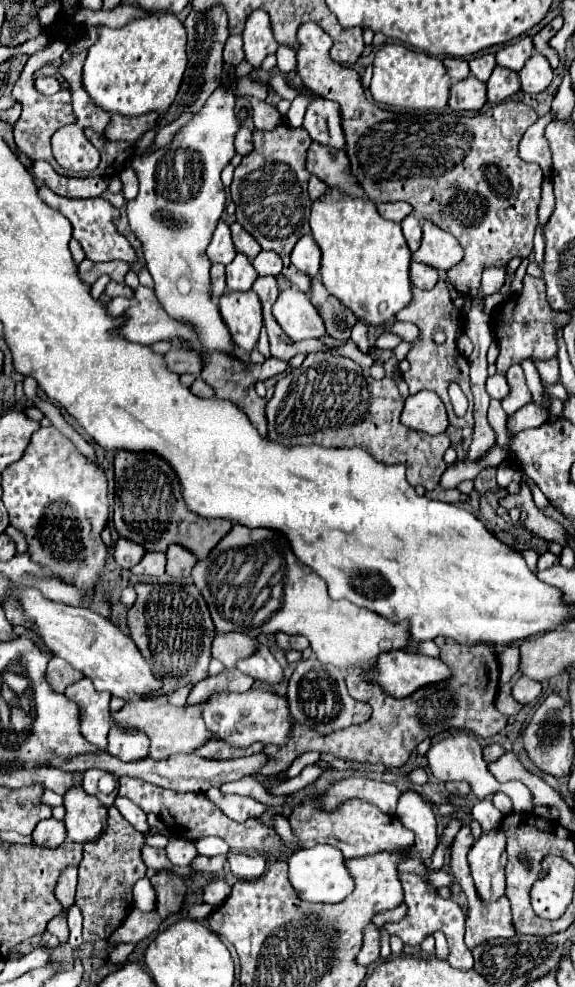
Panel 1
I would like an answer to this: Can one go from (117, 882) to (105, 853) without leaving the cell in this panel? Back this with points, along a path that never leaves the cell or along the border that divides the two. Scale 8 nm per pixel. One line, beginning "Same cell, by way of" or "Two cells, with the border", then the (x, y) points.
Same cell, by way of (114, 870)

